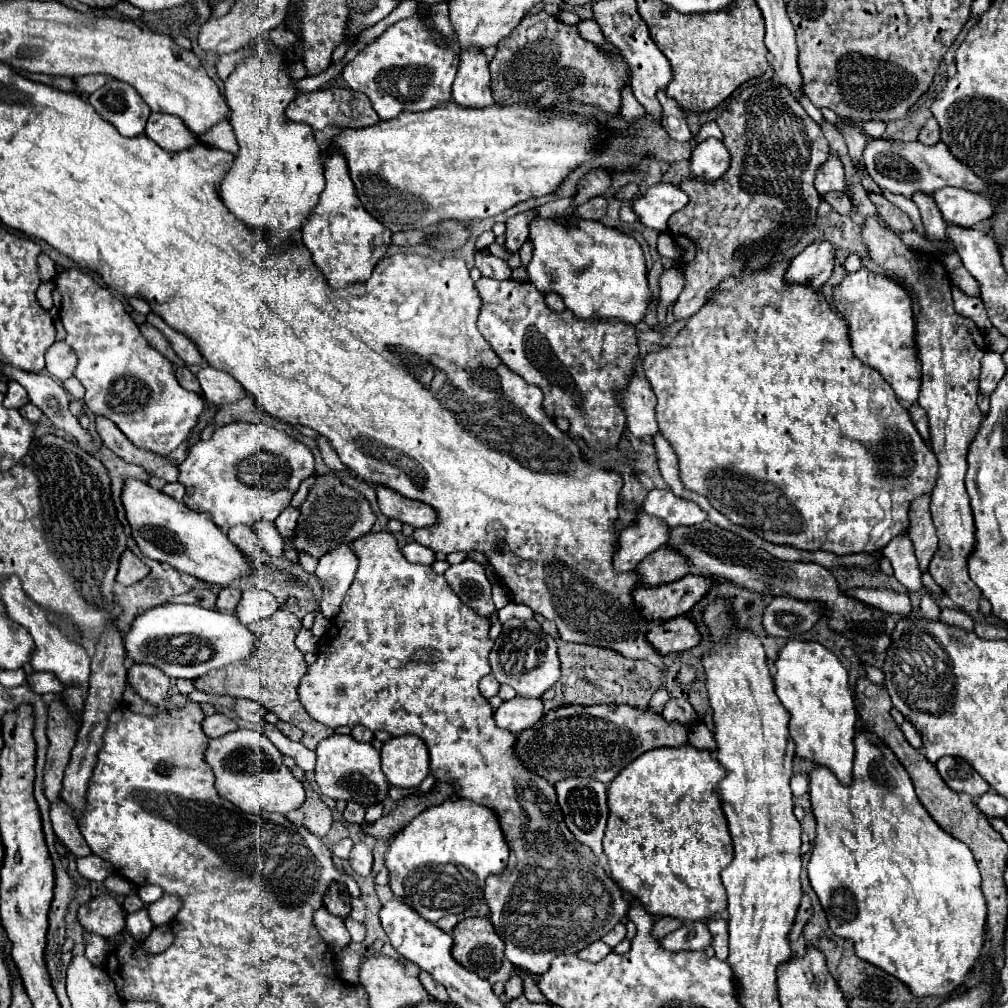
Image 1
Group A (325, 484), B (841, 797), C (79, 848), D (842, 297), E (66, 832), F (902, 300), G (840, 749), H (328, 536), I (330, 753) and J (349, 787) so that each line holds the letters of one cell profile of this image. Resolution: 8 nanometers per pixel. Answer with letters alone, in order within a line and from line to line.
A H
B
C E
D F
G
I J

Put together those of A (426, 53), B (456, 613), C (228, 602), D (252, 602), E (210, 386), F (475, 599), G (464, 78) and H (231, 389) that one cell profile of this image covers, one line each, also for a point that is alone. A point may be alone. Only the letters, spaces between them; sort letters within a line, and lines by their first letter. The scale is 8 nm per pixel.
A
B
C
D
E H
F
G

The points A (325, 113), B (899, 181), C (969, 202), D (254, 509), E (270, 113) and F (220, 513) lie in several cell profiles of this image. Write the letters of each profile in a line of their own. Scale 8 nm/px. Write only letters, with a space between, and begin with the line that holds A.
A
B
C
D F
E

